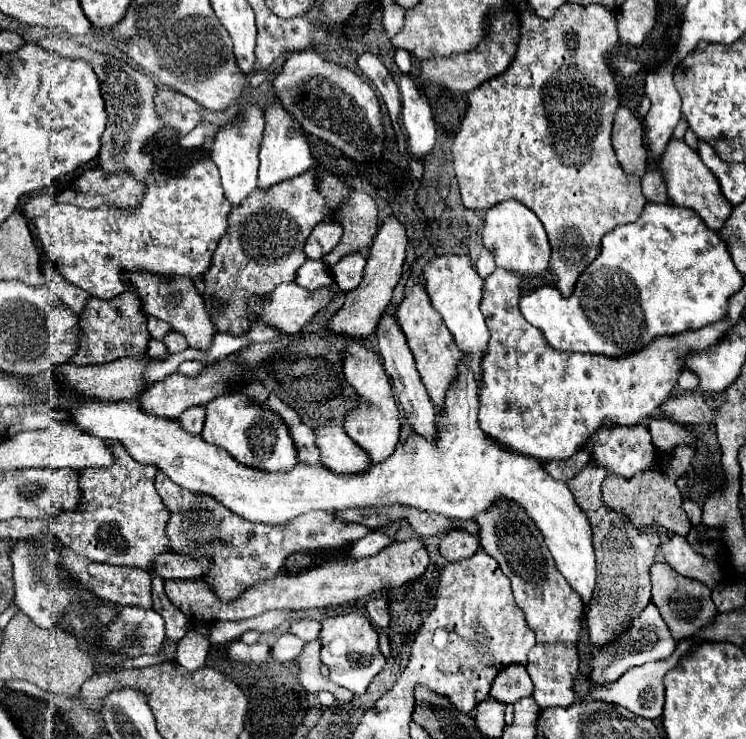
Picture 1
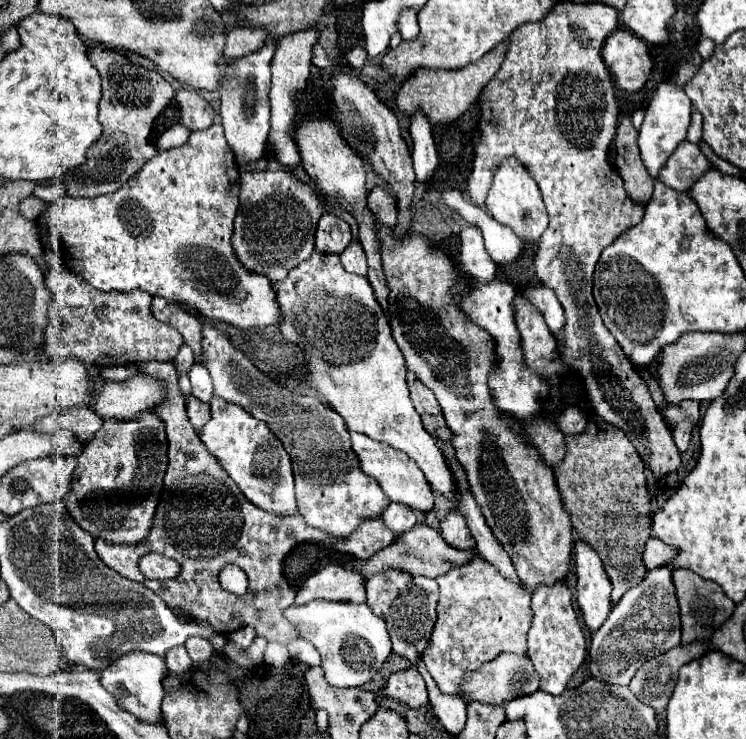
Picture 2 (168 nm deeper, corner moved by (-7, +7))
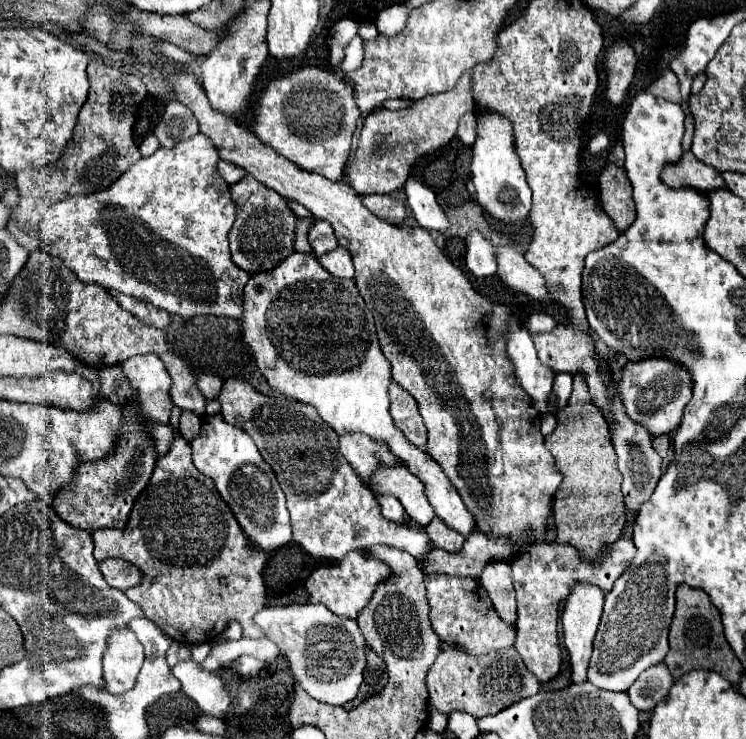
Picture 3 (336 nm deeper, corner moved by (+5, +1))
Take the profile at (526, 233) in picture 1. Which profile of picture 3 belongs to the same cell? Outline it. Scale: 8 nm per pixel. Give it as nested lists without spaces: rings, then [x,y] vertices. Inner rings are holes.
[[[476,112],[476,142],[472,146],[472,182],[476,188],[476,200],[494,218],[506,222],[520,222],[528,218],[532,194],[526,184],[526,174],[520,166],[520,158],[514,146],[514,130],[508,118],[500,118],[496,112]]]

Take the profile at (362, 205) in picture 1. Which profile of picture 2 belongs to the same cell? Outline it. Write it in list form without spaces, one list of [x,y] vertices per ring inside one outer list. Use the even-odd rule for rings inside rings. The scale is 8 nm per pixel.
[[[376,186],[368,194],[368,208],[374,210],[376,218],[384,226],[394,226],[396,224],[396,198],[382,186]]]

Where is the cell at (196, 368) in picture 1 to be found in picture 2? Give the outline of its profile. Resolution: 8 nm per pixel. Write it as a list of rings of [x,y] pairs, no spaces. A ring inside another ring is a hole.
[[[194,362],[194,366],[190,368],[188,376],[190,376],[190,382],[192,382],[192,394],[194,394],[198,400],[202,400],[202,402],[210,402],[212,392],[214,392],[210,372],[208,372],[202,364]]]

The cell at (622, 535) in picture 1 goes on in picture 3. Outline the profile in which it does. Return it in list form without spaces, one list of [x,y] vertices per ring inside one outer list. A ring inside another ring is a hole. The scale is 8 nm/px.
[[[574,374],[574,390],[568,398],[566,408],[556,412],[556,420],[556,430],[546,436],[546,448],[556,460],[556,470],[562,474],[562,482],[554,494],[554,520],[558,530],[558,542],[572,544],[582,550],[586,558],[594,558],[600,550],[604,550],[604,544],[616,542],[622,536],[622,528],[626,524],[626,506],[620,492],[622,474],[616,466],[612,442],[608,442],[608,426],[604,426],[604,416],[600,414],[600,408],[594,406],[584,374]]]

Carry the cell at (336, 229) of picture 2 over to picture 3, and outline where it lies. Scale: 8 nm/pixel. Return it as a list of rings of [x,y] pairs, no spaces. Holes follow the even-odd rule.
[[[316,220],[312,230],[308,232],[308,240],[310,240],[310,246],[314,250],[314,254],[326,254],[330,252],[332,248],[338,248],[338,240],[334,236],[334,230],[328,222],[322,222],[322,220]]]

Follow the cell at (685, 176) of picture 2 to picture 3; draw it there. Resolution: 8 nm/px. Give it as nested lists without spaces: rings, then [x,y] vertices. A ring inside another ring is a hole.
[[[686,152],[678,164],[668,166],[662,178],[670,186],[692,186],[700,192],[712,192],[726,186],[722,174],[712,166],[704,166],[692,152]]]

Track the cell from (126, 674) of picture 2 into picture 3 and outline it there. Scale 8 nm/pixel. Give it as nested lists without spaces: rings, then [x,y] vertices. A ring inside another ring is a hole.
[[[130,628],[112,630],[104,652],[106,690],[122,694],[136,684],[136,674],[144,662],[144,648]]]

